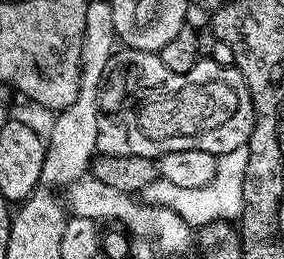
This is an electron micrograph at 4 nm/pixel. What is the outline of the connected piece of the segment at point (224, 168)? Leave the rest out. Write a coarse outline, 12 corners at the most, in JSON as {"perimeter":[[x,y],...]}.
{"perimeter":[[247,147],[216,162],[206,186],[158,178],[143,203],[194,230],[242,214]]}

